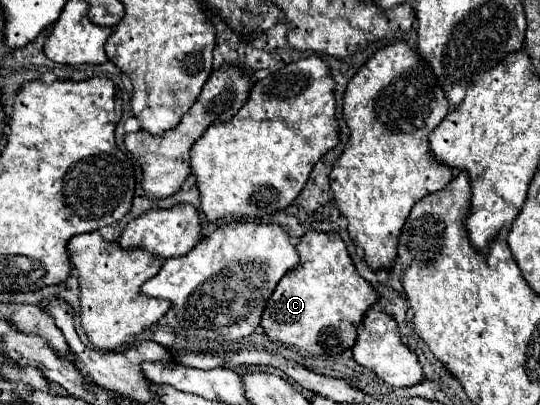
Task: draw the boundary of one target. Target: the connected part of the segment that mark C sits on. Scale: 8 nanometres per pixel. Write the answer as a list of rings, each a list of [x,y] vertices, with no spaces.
[[[309,231],[301,237],[297,253],[305,263],[279,281],[269,305],[265,305],[261,327],[271,341],[305,349],[311,355],[339,355],[355,345],[357,325],[377,301],[377,293],[355,271],[339,235]]]

